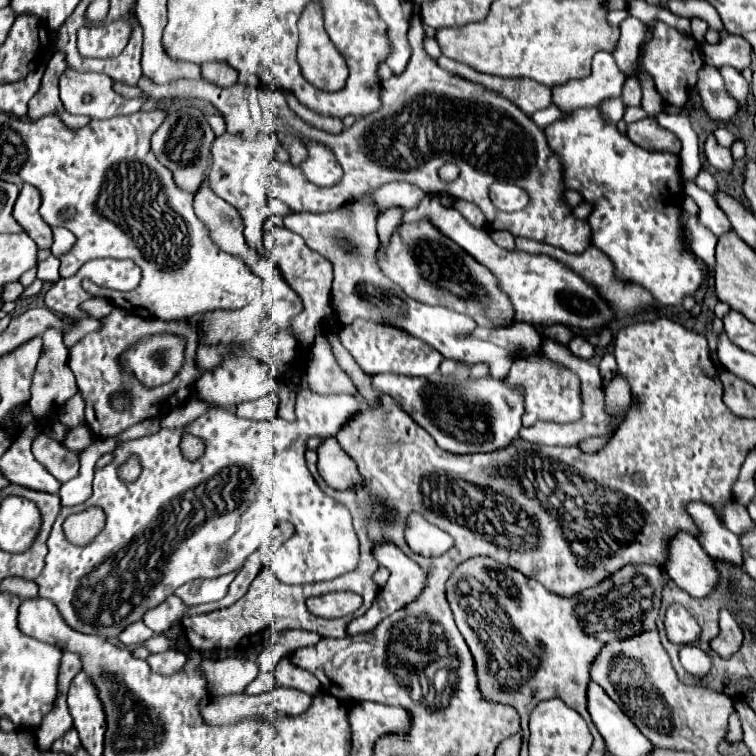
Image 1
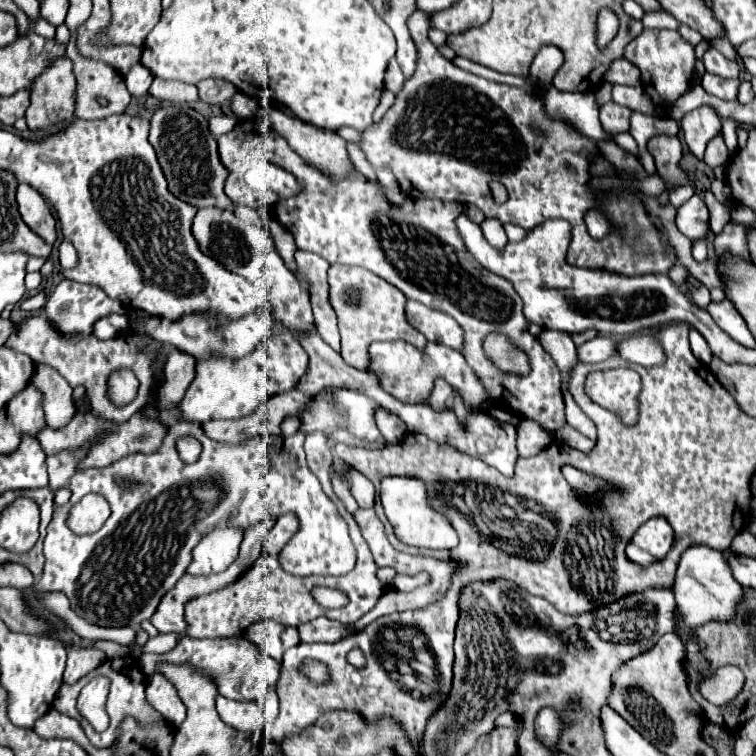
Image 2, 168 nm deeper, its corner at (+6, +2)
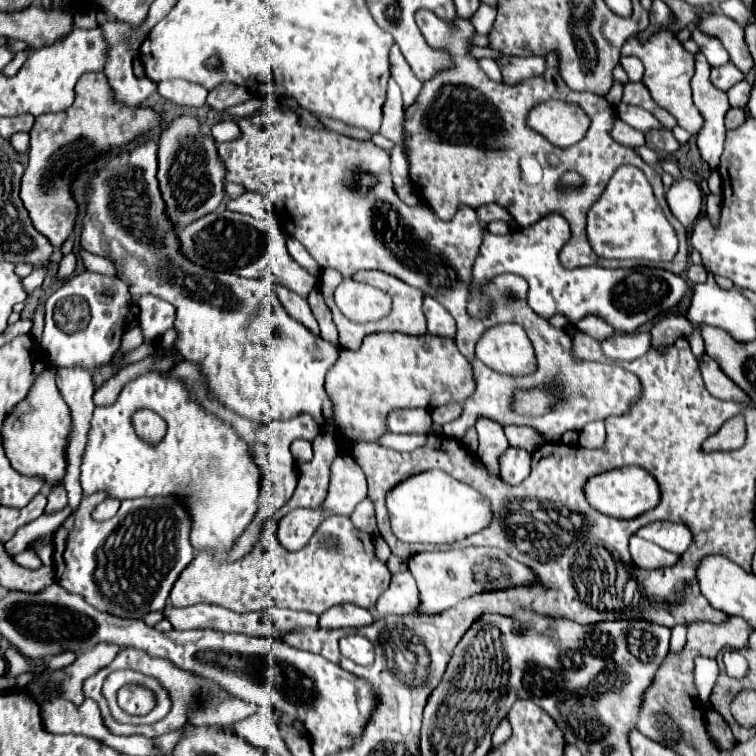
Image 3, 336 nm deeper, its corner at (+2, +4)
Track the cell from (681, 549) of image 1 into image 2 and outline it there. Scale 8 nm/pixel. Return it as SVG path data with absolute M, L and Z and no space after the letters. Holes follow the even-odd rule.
M691 546L681 556L673 592L675 592L675 600L677 600L677 614L679 614L675 632L679 636L687 638L689 662L697 668L699 674L705 674L705 672L709 672L709 664L701 656L701 648L699 648L697 638L695 638L695 628L705 624L705 622L711 622L711 620L731 622L737 616L737 606L743 600L745 590L733 578L733 572L731 572L729 562L725 560L723 552L713 550L713 548L705 548L705 546Z

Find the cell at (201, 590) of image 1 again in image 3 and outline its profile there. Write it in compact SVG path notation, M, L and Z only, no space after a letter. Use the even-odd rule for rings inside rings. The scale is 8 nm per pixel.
M149 372L131 380L119 394L117 402L111 406L95 408L91 428L87 434L87 446L81 458L81 488L85 494L97 490L107 492L111 498L141 498L141 496L165 496L177 494L191 514L191 544L199 552L209 552L211 556L223 556L231 550L235 540L243 534L247 524L257 512L257 500L261 494L261 472L247 454L247 444L235 434L229 424L223 424L215 416L203 412L195 400L189 396L187 388L175 380L165 378L161 372ZM139 408L149 408L157 412L167 422L167 434L161 444L147 446L135 434L131 426L131 414Z

